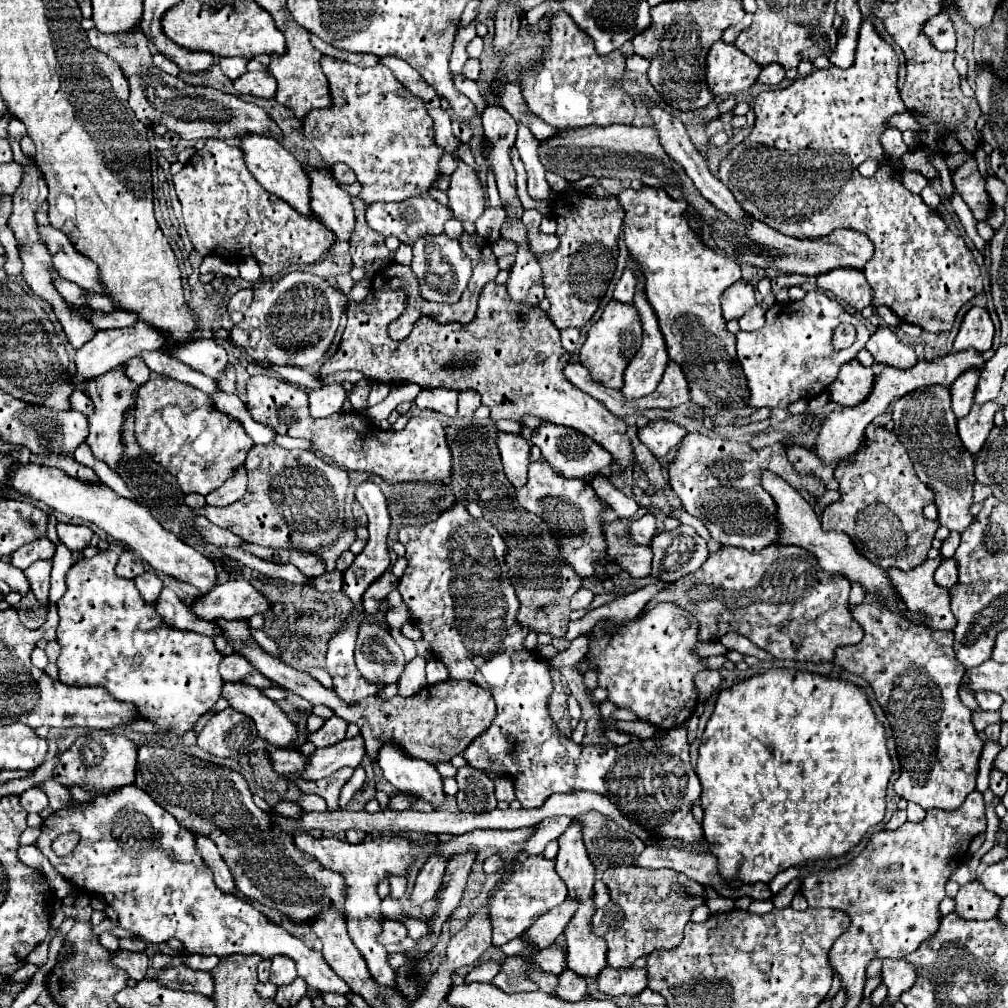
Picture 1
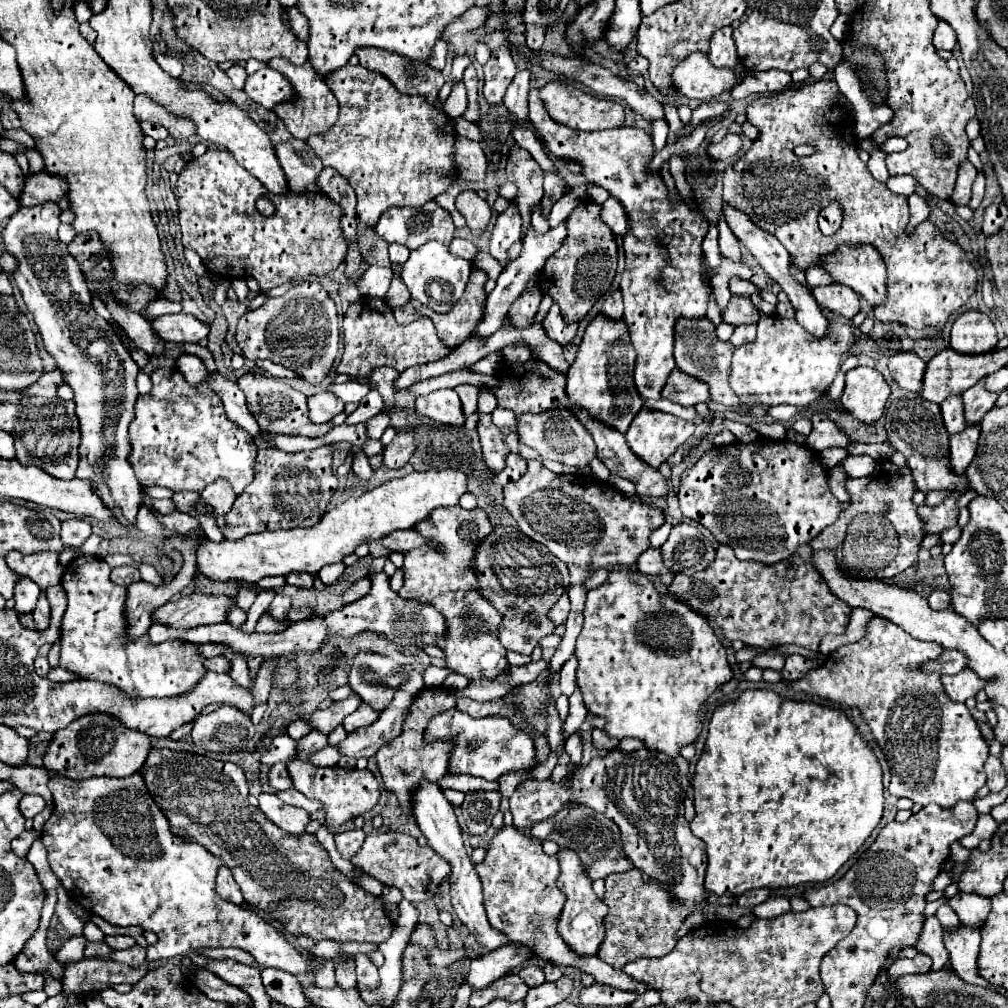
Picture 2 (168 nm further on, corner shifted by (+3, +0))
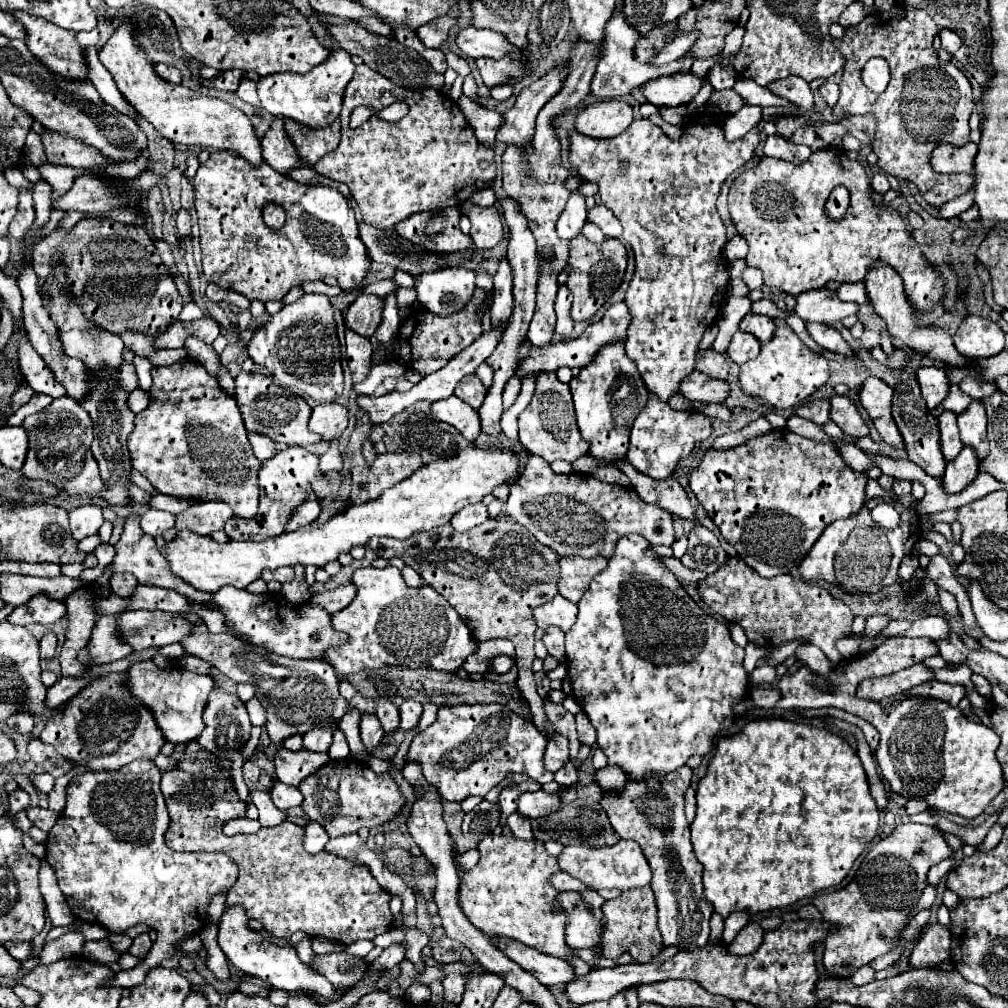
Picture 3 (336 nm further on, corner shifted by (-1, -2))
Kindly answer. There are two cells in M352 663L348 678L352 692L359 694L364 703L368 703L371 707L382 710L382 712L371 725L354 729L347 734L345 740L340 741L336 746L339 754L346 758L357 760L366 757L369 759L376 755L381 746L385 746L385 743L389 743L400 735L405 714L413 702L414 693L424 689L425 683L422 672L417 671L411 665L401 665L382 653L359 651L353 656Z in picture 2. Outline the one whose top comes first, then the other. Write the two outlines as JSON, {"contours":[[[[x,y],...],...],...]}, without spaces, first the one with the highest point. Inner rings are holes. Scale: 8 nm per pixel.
{"contours":[[[[359,651],[353,656],[352,663],[348,678],[352,692],[359,694],[364,703],[368,703],[378,710],[385,710],[392,703],[394,694],[398,690],[416,693],[425,687],[422,672],[417,671],[411,665],[401,665],[401,663],[382,653]]],[[[396,691],[392,703],[379,715],[371,725],[358,727],[347,734],[345,740],[336,746],[341,756],[346,758],[369,759],[376,755],[381,746],[397,738],[402,730],[405,714],[413,702],[414,693]]]]}

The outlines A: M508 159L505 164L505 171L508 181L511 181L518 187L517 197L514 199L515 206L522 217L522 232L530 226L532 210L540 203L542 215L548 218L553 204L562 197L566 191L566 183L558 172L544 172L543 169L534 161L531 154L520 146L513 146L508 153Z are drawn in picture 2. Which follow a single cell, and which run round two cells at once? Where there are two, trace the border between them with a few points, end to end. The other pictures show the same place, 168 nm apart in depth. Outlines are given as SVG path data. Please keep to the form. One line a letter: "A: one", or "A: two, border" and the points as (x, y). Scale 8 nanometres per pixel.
A: two, border (544, 172), (543, 193), (540, 202)

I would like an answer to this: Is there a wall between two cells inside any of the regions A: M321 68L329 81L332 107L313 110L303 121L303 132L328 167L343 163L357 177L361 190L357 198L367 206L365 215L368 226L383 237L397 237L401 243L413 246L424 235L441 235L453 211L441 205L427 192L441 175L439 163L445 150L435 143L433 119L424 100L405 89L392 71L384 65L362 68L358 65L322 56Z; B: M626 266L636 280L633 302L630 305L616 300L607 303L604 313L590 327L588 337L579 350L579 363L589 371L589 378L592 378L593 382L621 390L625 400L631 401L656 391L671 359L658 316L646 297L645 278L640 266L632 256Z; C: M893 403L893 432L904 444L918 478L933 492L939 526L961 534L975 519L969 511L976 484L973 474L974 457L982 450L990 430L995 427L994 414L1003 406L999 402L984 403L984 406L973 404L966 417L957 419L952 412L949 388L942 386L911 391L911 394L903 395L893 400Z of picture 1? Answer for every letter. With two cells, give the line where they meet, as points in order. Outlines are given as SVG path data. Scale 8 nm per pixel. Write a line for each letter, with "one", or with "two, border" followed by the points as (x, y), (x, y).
A: two, border (427, 193), (416, 195), (405, 201), (376, 201), (367, 206)
B: two, border (632, 304), (639, 317), (642, 332), (639, 349), (623, 372), (623, 385), (621, 389)
C: two, border (957, 419), (956, 430), (959, 440), (973, 457)

